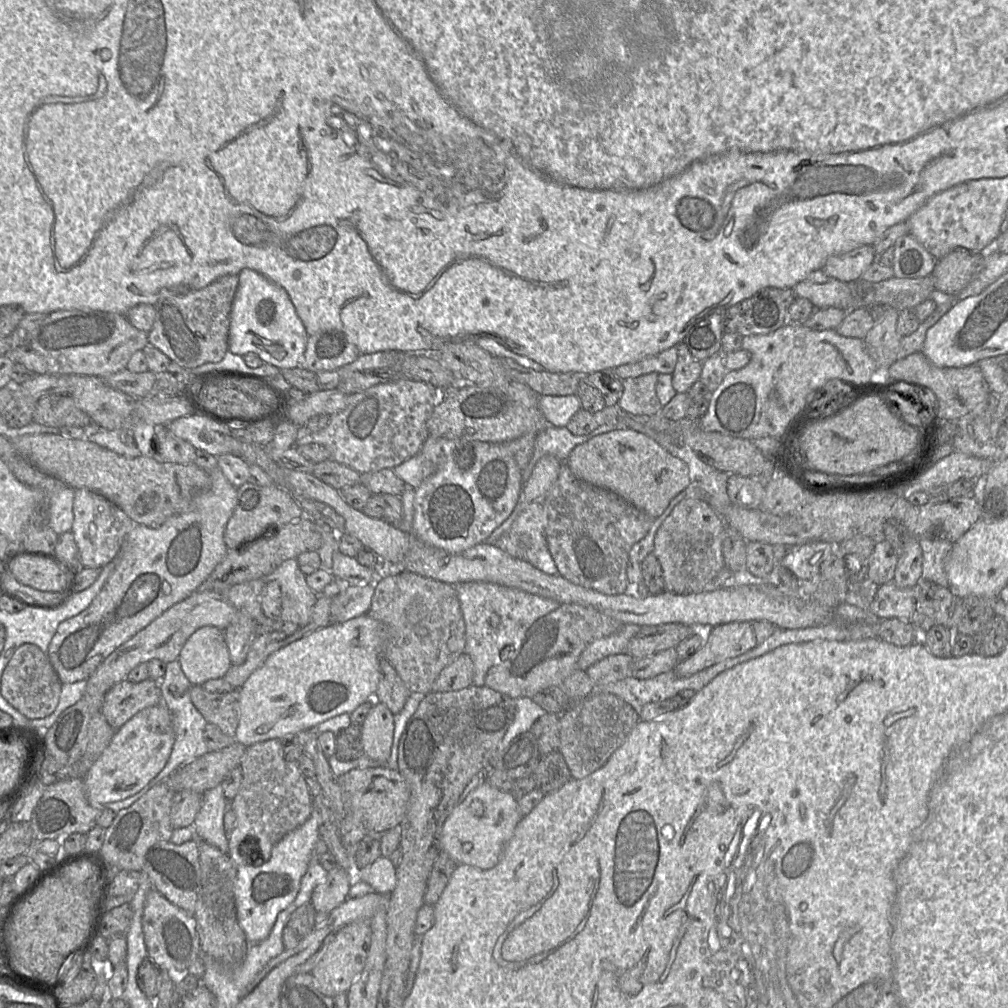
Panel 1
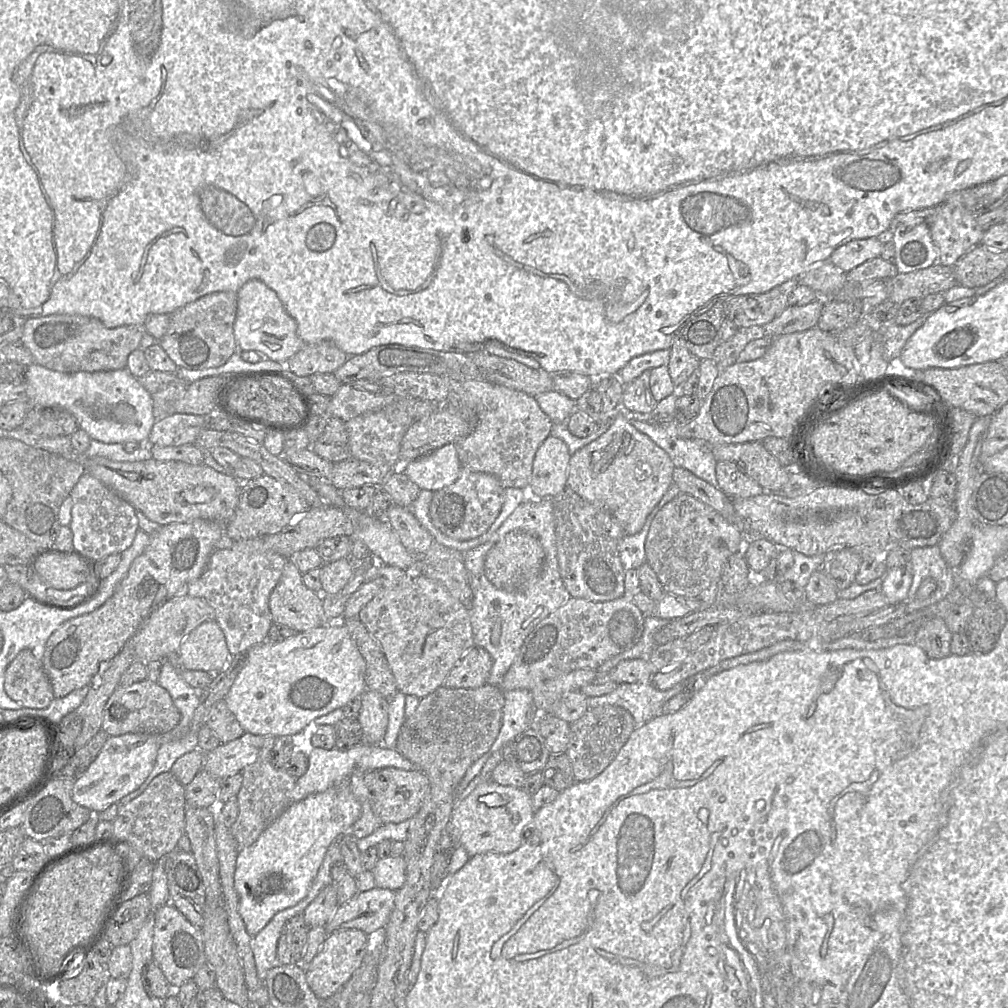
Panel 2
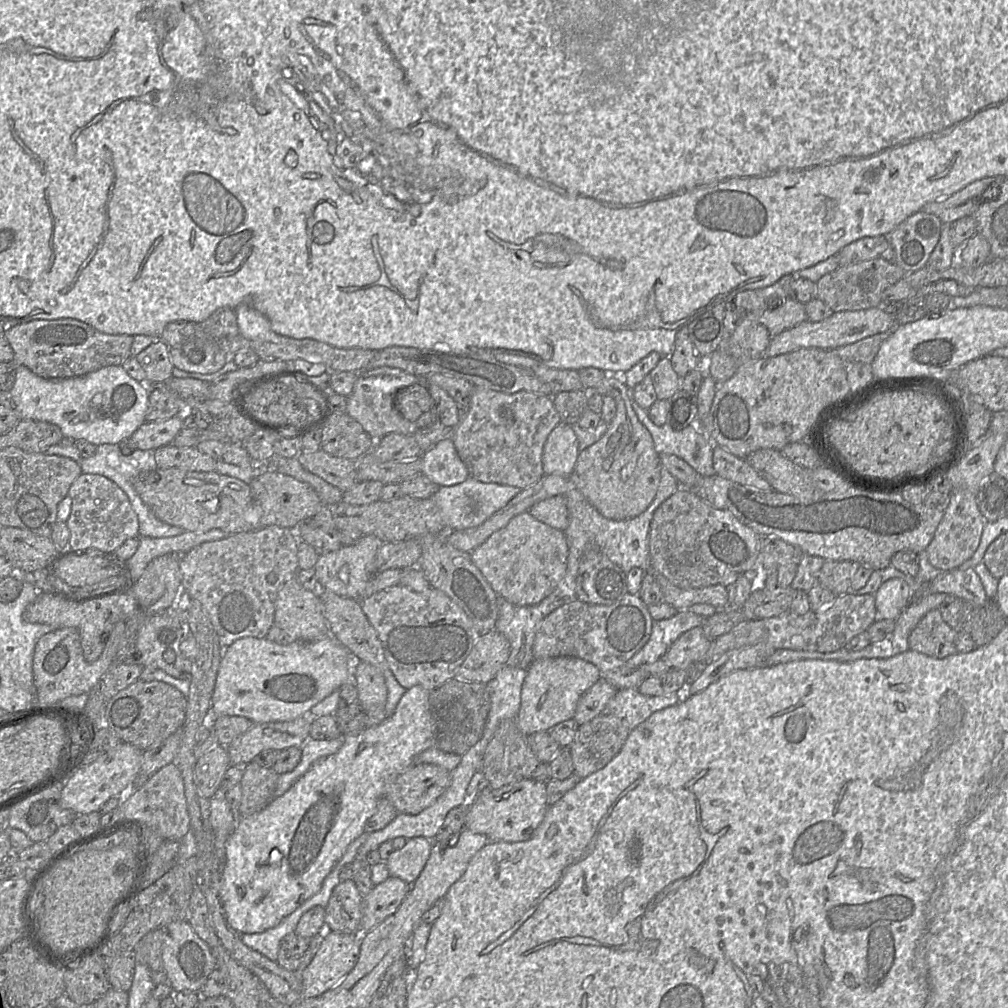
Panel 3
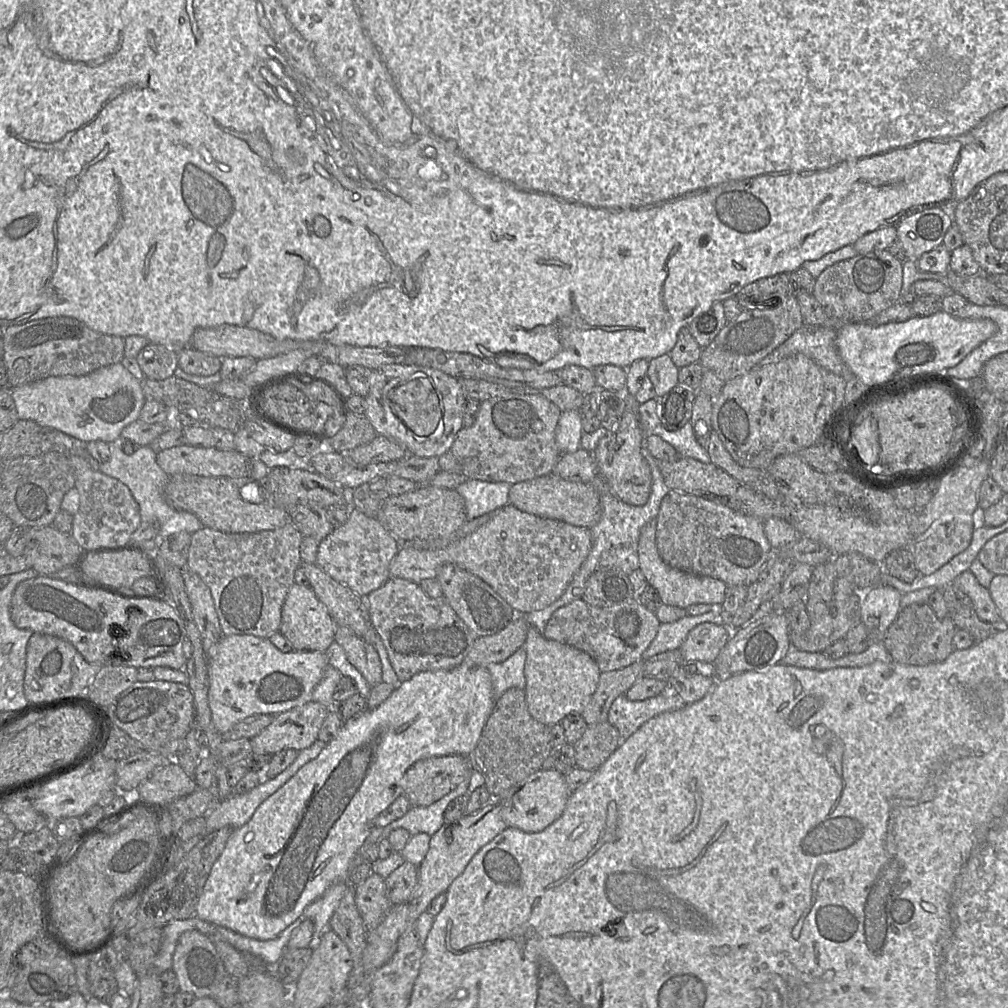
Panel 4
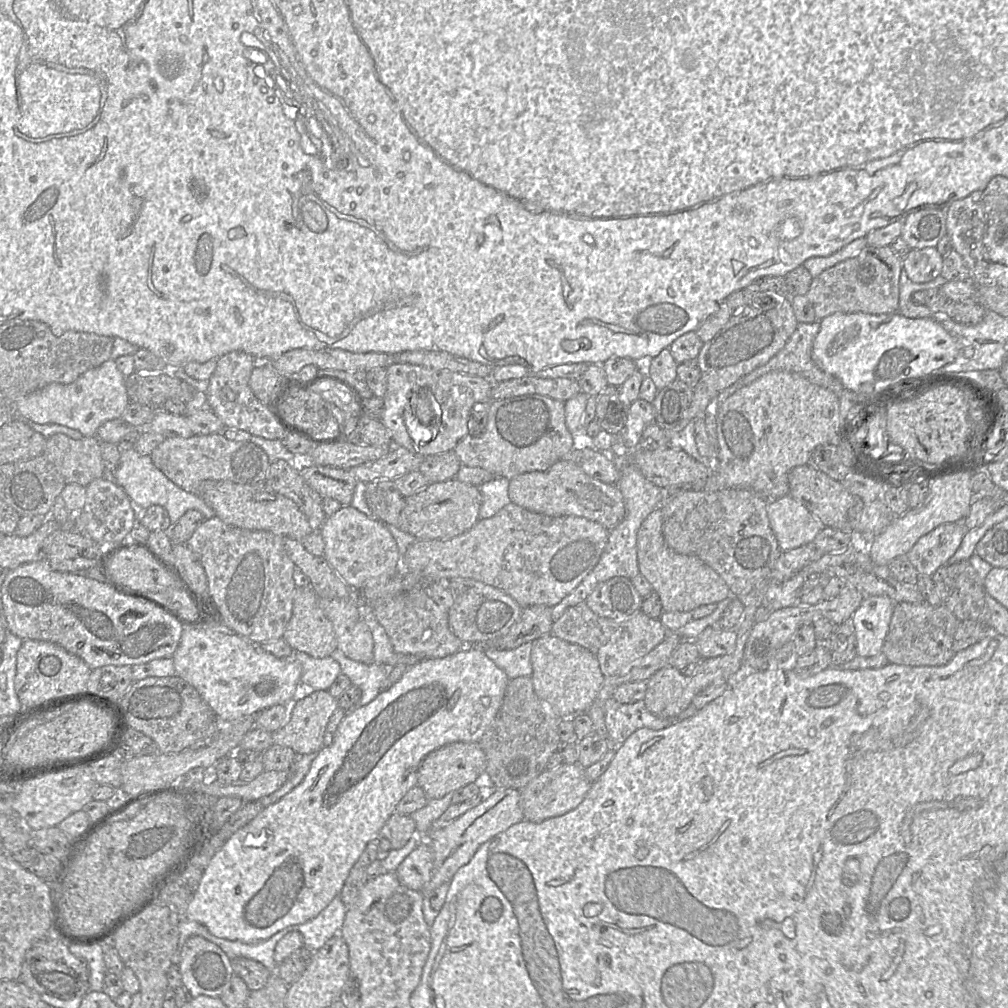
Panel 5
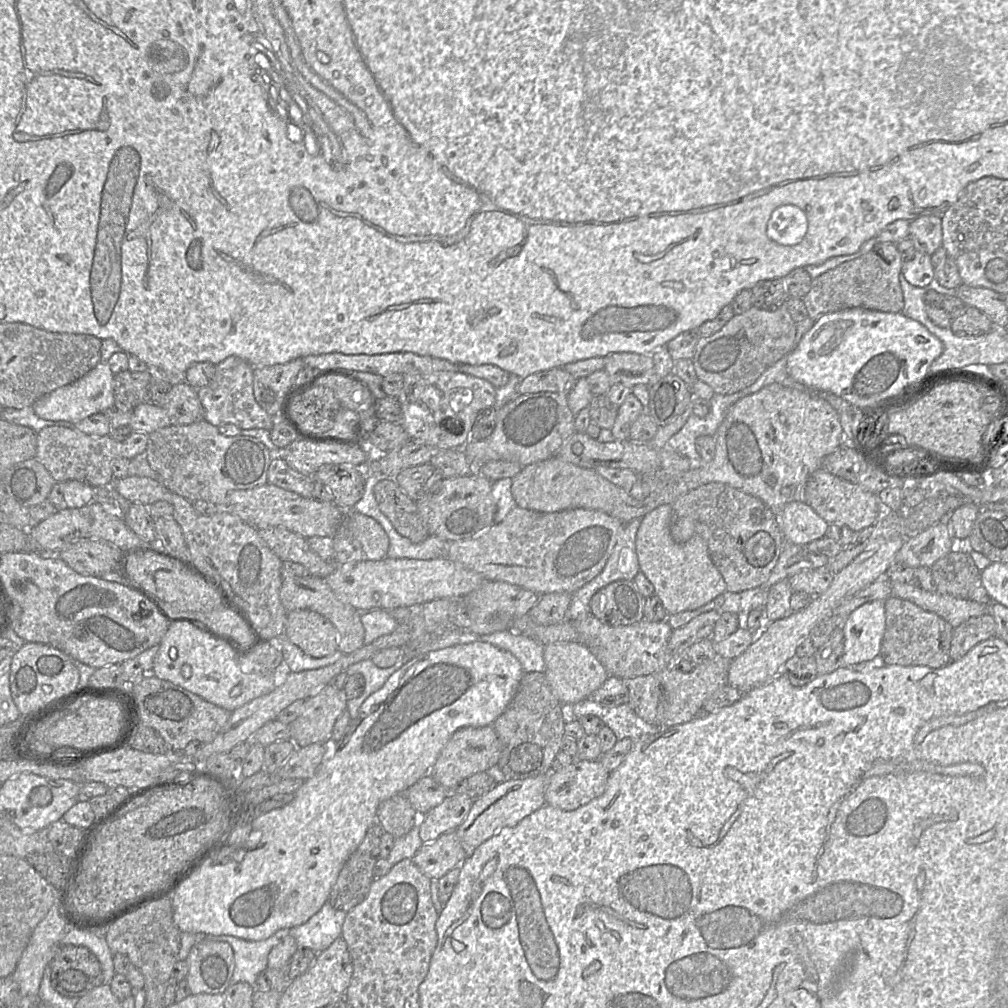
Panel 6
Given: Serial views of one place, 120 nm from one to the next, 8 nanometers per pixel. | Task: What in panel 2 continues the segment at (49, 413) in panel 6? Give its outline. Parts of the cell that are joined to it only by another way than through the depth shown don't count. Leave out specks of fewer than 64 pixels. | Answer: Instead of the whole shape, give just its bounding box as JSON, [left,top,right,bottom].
[26,364,157,443]

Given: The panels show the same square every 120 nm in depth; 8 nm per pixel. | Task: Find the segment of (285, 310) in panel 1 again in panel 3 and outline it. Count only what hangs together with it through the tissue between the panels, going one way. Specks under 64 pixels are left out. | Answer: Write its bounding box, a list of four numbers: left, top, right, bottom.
[236,304,279,341]

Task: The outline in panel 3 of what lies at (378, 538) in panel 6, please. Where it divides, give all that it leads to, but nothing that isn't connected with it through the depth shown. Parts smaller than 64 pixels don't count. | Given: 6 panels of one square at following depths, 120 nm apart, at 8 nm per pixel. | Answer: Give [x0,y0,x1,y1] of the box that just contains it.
[314,535,383,600]

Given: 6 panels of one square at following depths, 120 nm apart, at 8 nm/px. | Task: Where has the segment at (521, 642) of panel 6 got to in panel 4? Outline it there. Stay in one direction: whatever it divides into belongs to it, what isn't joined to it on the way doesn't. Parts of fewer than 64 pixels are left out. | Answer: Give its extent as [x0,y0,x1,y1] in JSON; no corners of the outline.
[487,647,526,703]

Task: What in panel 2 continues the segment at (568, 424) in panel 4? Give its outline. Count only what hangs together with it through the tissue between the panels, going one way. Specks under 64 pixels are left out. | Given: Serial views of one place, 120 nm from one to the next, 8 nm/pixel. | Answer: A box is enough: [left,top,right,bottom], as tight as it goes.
[529,435,571,498]

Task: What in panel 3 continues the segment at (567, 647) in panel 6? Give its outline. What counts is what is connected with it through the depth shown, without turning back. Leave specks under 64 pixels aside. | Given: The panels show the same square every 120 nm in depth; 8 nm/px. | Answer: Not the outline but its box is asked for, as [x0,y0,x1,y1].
[516,657,601,735]

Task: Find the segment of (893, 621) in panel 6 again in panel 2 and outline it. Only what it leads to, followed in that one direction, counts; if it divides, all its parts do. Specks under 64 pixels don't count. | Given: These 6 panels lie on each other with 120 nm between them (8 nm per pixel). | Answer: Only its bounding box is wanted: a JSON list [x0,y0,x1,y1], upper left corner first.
[913,617,952,659]

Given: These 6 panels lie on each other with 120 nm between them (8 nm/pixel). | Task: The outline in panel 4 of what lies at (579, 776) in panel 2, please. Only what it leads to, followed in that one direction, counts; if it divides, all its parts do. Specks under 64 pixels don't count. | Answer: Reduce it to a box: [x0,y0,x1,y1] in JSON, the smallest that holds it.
[574,721,621,771]

